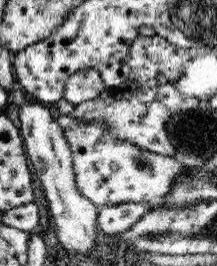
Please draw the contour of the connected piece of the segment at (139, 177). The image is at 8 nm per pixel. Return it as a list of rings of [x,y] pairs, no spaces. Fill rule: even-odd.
[[[61,115],[58,122],[64,130],[64,136],[70,144],[73,154],[73,171],[76,188],[82,196],[90,200],[95,206],[119,206],[125,203],[160,203],[176,176],[182,174],[187,167],[176,161],[175,157],[162,156],[150,151],[143,151],[138,146],[124,141],[116,141],[102,123],[79,123],[69,115]]]

